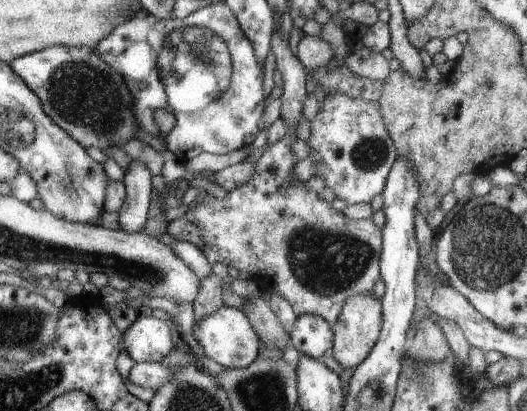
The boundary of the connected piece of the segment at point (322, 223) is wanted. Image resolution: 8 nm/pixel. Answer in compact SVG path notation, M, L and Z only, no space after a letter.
M274 28L270 47L271 52L275 54L276 69L284 79L284 90L280 96L280 117L287 124L287 134L279 142L265 148L255 162L255 172L247 184L227 191L223 198L211 197L195 206L189 206L190 209L183 216L168 222L167 232L174 236L176 241L190 242L199 248L209 264L221 262L228 267L234 266L239 272L247 272L252 280L263 280L291 304L298 316L305 313L317 314L334 325L345 306L345 300L353 294L372 294L375 282L380 279L382 228L379 228L372 218L347 218L341 211L335 210L330 202L321 200L315 190L307 188L307 182L293 180L291 172L300 160L293 154L291 144L298 139L295 136L295 128L304 116L303 102L308 95L309 70L301 64L297 55L293 54L291 45L283 38L279 28Z

